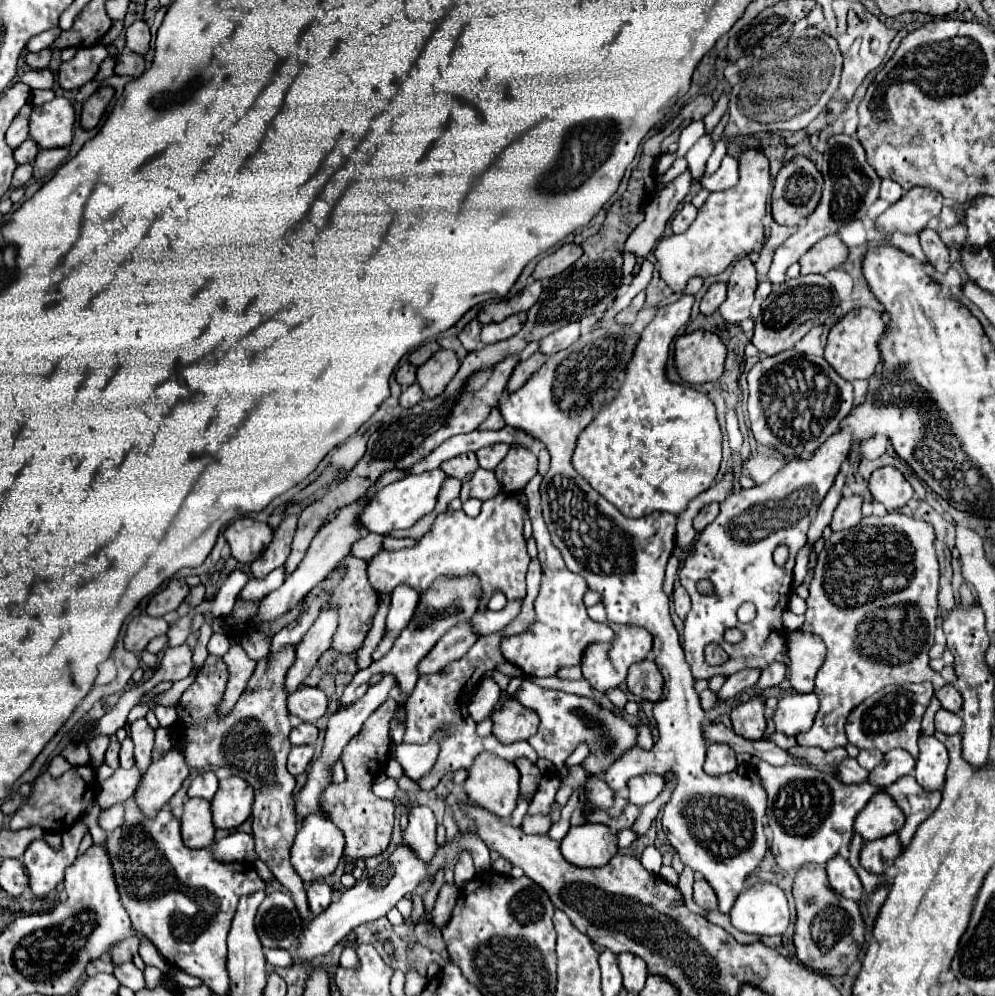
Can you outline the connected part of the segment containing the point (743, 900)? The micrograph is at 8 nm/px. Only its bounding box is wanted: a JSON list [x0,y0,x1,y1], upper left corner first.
[730,882,790,934]

